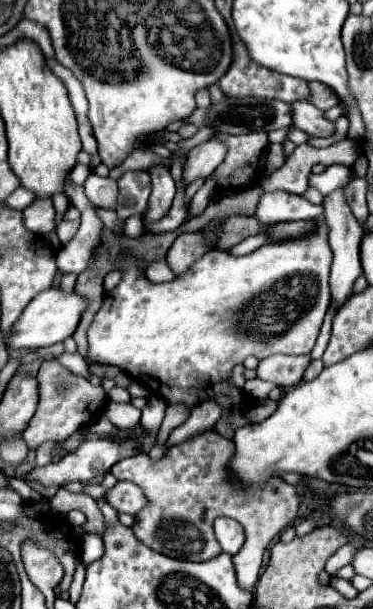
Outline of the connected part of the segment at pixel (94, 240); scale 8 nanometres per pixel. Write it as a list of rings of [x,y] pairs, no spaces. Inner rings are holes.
[[[67,179],[67,189],[65,195],[71,195],[75,207],[81,213],[81,227],[77,235],[61,249],[57,251],[57,267],[63,273],[75,273],[79,275],[89,265],[95,248],[101,243],[101,233],[103,233],[103,221],[97,215],[95,205],[85,197],[83,189],[71,183]]]

